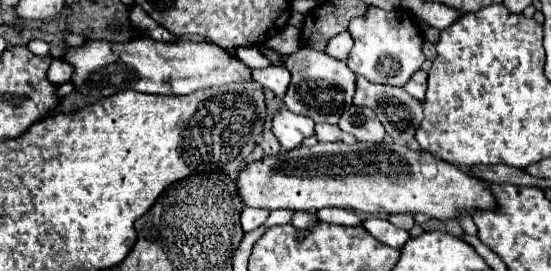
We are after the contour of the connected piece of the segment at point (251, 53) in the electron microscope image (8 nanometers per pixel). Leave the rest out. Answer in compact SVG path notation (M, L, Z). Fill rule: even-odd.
M255 46L237 48L236 56L252 69L271 65L268 58L255 58Z

